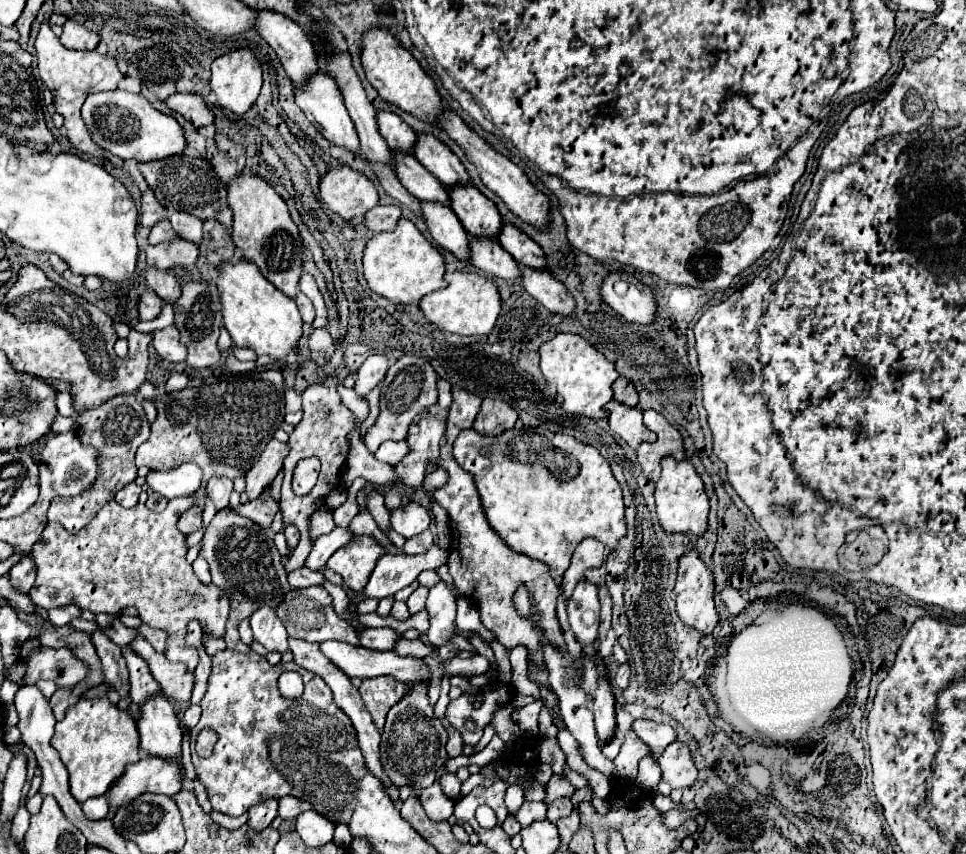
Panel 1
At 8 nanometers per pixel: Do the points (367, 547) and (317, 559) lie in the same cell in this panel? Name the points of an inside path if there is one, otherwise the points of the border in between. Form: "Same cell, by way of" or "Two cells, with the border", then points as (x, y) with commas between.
Two cells, with the border (325, 569), (330, 556), (336, 550), (351, 542), (355, 536)

